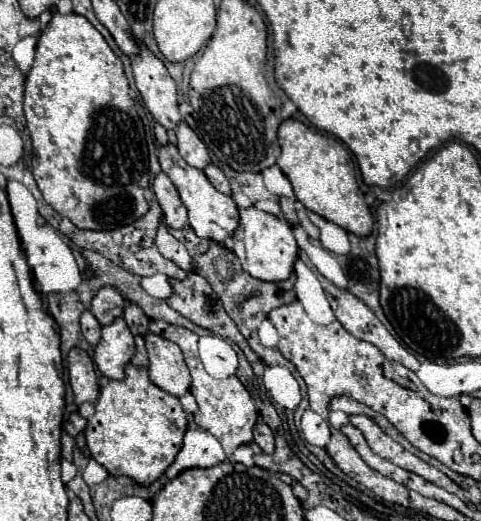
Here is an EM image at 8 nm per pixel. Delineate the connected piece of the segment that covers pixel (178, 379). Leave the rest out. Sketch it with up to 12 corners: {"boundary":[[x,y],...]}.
{"boundary":[[152,332],[144,340],[150,380],[184,396],[192,378],[174,342]]}

